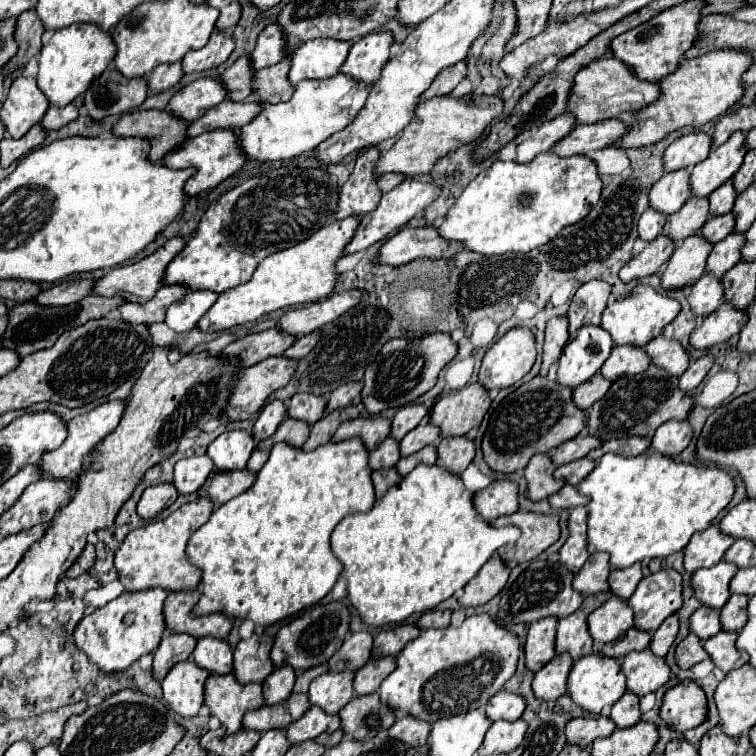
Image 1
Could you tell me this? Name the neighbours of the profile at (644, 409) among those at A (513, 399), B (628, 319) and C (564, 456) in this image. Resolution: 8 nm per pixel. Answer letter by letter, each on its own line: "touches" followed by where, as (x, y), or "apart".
A: touches (586, 420)
B: apart
C: touches (593, 435)

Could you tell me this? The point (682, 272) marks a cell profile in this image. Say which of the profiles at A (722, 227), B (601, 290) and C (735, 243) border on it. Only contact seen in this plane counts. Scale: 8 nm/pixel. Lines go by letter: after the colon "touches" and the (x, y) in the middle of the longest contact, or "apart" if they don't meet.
A: touches (706, 238)
B: apart
C: touches (707, 257)

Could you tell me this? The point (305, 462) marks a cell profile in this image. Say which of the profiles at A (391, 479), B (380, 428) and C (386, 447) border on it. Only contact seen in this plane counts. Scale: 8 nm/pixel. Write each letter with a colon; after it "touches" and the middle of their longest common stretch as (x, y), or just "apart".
A: touches (373, 485)
B: touches (351, 438)
C: touches (368, 461)

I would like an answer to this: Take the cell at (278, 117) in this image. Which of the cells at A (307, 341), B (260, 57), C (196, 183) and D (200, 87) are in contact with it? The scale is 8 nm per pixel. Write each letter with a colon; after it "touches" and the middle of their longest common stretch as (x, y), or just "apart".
A: apart
B: apart
C: touches (239, 147)
D: apart

